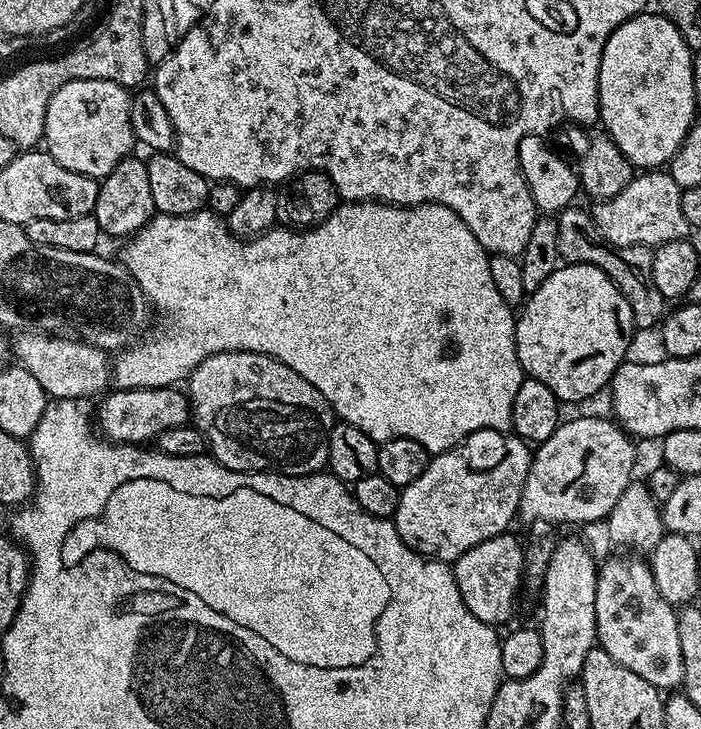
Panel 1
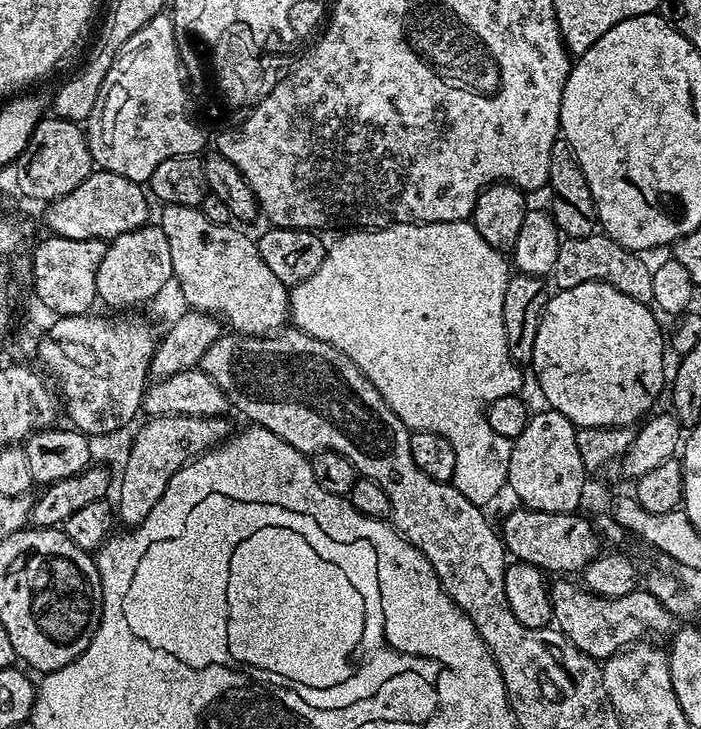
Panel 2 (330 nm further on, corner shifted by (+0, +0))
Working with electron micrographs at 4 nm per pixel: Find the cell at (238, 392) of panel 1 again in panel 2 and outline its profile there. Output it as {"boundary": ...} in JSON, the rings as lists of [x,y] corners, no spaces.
{"boundary":[[[154,416],[145,419],[145,424],[135,429],[129,460],[119,473],[120,480],[118,476],[120,501],[115,501],[114,508],[119,523],[121,520],[129,529],[137,528],[150,510],[154,510],[158,498],[164,496],[174,473],[228,439],[230,429],[226,421],[224,416]]]}

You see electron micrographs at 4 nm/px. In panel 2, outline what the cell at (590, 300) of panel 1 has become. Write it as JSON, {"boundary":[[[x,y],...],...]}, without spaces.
{"boundary":[[[597,280],[582,282],[582,286],[570,286],[553,291],[548,297],[548,305],[544,307],[542,322],[538,326],[538,338],[534,338],[534,354],[530,371],[536,375],[536,380],[540,383],[540,392],[544,395],[544,400],[549,409],[553,412],[560,412],[577,428],[613,428],[614,426],[639,425],[657,407],[656,399],[660,396],[660,391],[665,391],[666,376],[664,380],[664,348],[666,352],[666,332],[660,329],[660,324],[656,321],[657,313],[651,307],[634,298],[626,298],[614,286],[603,284]]]}

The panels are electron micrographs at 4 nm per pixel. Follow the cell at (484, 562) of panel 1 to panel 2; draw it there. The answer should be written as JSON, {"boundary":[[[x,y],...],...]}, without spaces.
{"boundary":[[[571,579],[557,580],[560,581],[556,585],[553,583],[550,588],[555,627],[570,643],[578,646],[578,650],[597,662],[606,661],[614,654],[643,641],[648,631],[656,636],[666,635],[665,637],[673,631],[673,614],[647,590],[637,590],[625,596],[599,596],[579,583],[571,584],[568,581]]]}

